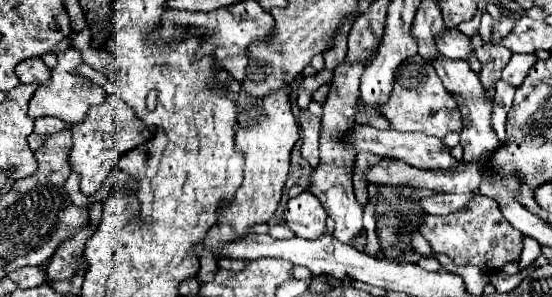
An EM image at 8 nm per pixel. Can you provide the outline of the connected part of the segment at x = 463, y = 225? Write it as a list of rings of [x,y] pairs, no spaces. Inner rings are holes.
[[[475,195],[463,209],[439,217],[439,215],[427,215],[421,235],[429,241],[431,249],[435,253],[445,253],[453,259],[455,265],[477,265],[483,271],[497,271],[505,263],[517,261],[523,249],[523,235],[515,231],[507,219],[503,219],[497,201],[489,199],[485,195]],[[469,229],[485,229],[485,231],[469,231]]]

